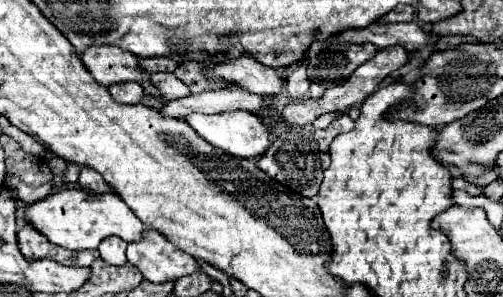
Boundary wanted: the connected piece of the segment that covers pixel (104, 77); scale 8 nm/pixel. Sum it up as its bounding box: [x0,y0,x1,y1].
[80,46,162,100]

